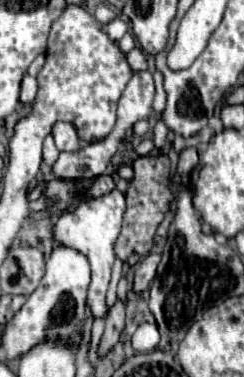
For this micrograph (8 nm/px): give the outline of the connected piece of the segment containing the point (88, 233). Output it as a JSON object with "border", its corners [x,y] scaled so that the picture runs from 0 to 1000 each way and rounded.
{"border":[[[488,504],[447,509],[439,520],[381,525],[340,536],[307,562],[266,562],[225,594],[225,631],[299,663],[324,663],[357,679],[373,700],[373,828],[389,844],[430,844],[447,817],[430,801],[430,780],[455,748],[455,711],[471,695],[463,647],[496,610],[496,584],[512,568],[512,520]]]}

